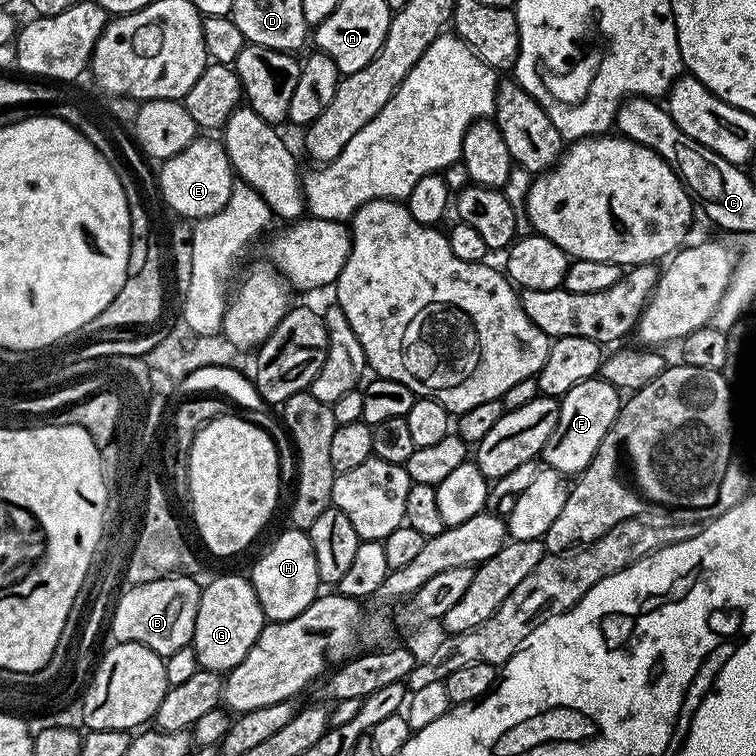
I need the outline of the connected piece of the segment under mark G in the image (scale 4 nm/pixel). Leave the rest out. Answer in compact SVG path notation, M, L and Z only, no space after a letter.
M247 575L244 576L220 576L217 580L212 580L207 585L203 585L198 602L198 618L194 626L191 648L196 652L196 657L200 663L201 669L206 672L218 672L227 674L232 671L242 658L254 646L258 634L263 630L266 623L266 617L262 606L258 602L258 594L252 588L252 581Z

